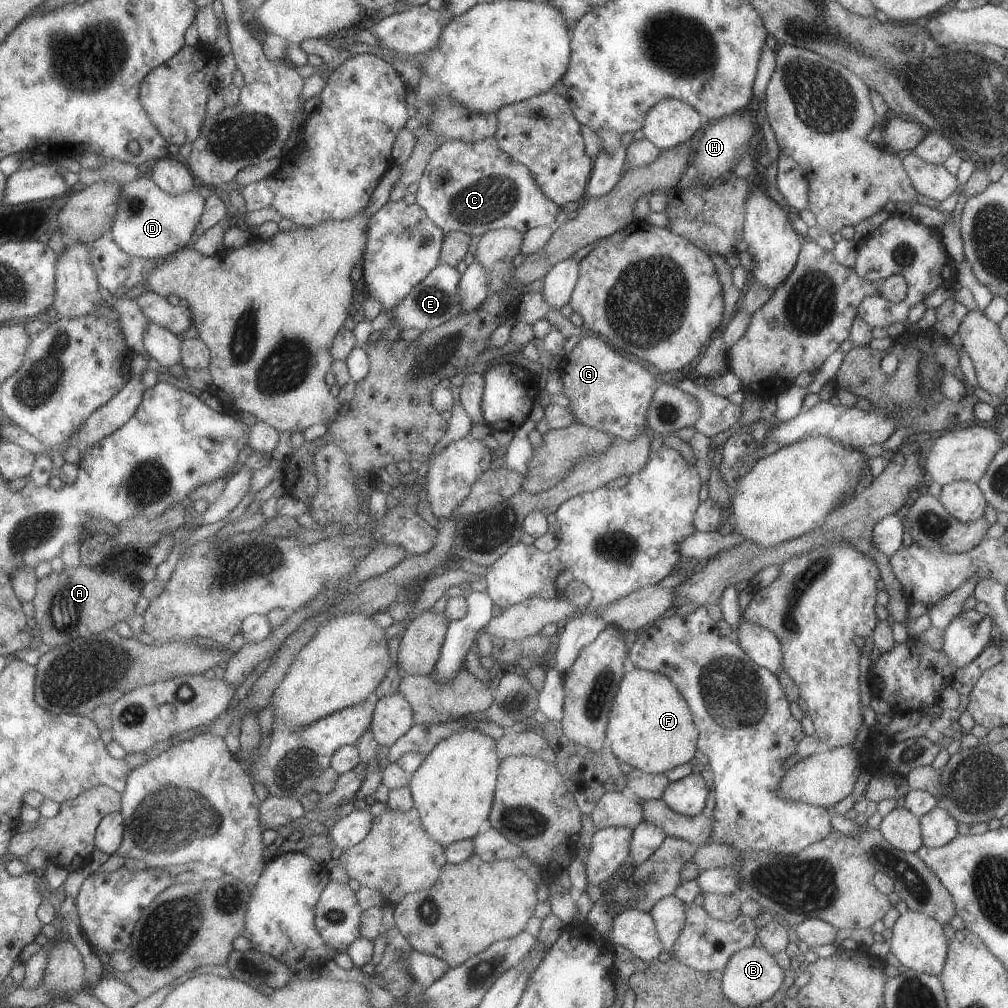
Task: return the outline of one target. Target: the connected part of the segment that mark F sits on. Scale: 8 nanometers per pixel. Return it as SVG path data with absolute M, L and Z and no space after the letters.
M636 667L621 676L605 736L619 762L645 773L665 774L689 762L696 751L697 730L681 694L664 675Z

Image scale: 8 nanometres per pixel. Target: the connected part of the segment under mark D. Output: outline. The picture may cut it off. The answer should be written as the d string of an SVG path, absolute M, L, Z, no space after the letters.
M137 178L119 184L119 198L115 206L117 208L108 235L117 244L117 248L131 257L155 260L187 247L205 210L205 200L197 189L172 196L150 179Z

